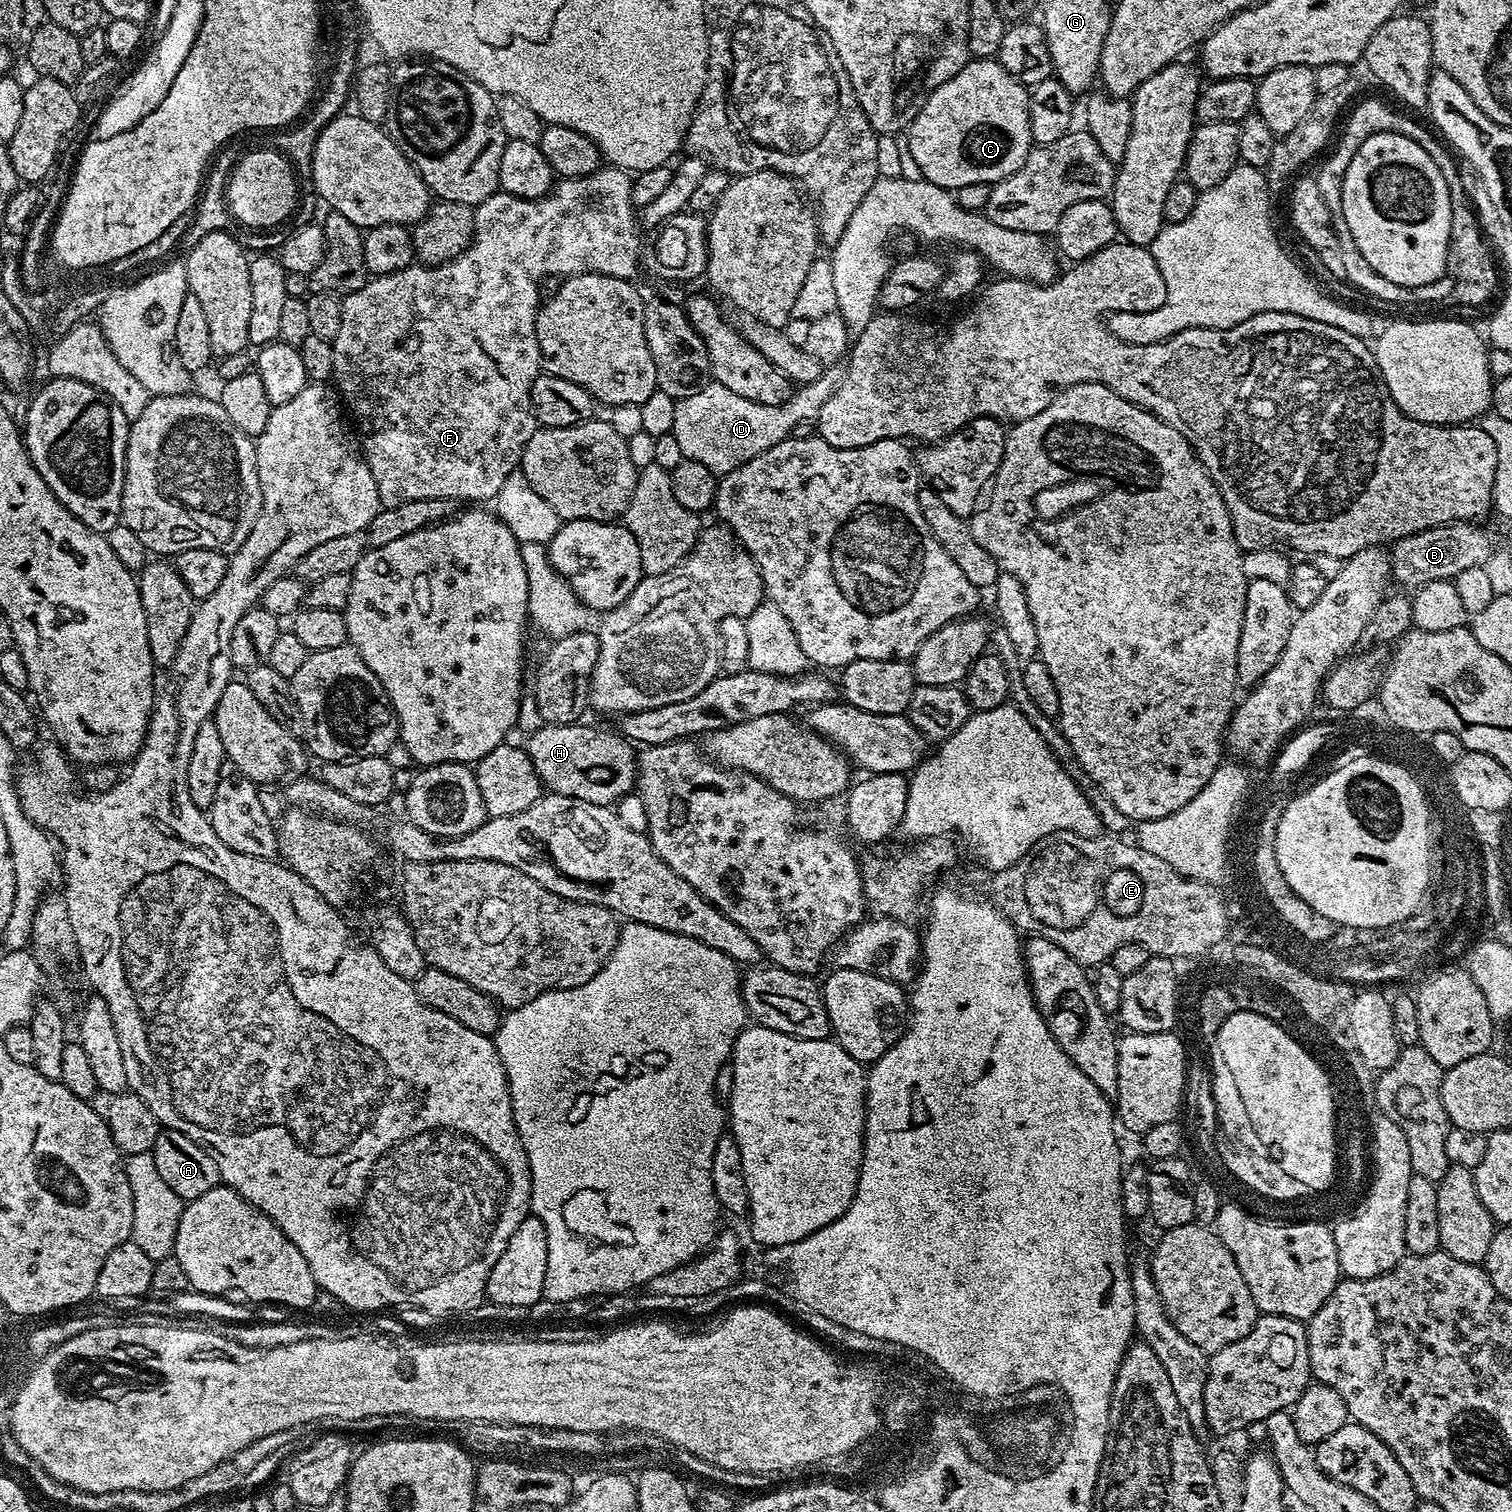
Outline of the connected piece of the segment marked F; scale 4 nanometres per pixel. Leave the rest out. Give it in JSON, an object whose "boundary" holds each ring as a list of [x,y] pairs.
{"boundary":[[[602,166],[597,172],[564,178],[553,183],[551,192],[546,196],[539,196],[537,200],[518,198],[514,194],[498,190],[481,204],[475,205],[472,244],[465,252],[445,264],[429,266],[414,262],[401,272],[371,277],[357,292],[343,297],[342,327],[338,330],[338,338],[332,340],[334,370],[331,383],[358,429],[364,461],[370,466],[370,474],[374,474],[383,507],[398,507],[399,504],[414,502],[416,499],[433,502],[491,501],[498,494],[498,490],[502,490],[502,482],[506,482],[508,475],[520,468],[526,442],[530,442],[538,427],[536,413],[532,410],[532,387],[536,377],[542,372],[536,337],[536,313],[542,303],[540,279],[543,276],[567,278],[583,272],[597,272],[603,276],[630,281],[637,279],[636,271],[642,268],[642,244],[640,248],[641,229],[638,227],[637,209],[632,207],[632,182],[633,177],[623,168]]]}

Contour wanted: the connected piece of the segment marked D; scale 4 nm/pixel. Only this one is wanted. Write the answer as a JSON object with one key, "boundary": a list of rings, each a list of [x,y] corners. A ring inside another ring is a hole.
{"boundary":[[[709,382],[698,394],[676,401],[671,434],[676,436],[684,458],[702,462],[702,466],[717,474],[732,472],[778,442],[789,439],[799,423],[819,421],[824,400],[818,398],[808,404],[808,392],[807,387],[800,386],[784,404],[760,405],[725,386]]]}

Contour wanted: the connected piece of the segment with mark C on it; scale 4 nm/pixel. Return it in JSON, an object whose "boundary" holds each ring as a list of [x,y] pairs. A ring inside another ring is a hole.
{"boundary":[[[994,58],[990,60],[969,59],[962,71],[954,74],[950,82],[942,82],[929,96],[925,96],[916,117],[908,125],[910,152],[914,156],[923,179],[939,188],[955,190],[970,186],[970,182],[997,184],[1002,178],[1010,178],[1033,150],[1030,134],[1029,89],[1025,88]]]}

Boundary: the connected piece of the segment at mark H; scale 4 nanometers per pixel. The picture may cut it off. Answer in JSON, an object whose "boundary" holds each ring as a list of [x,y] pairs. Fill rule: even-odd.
{"boundary":[[[584,722],[540,726],[529,738],[526,751],[534,762],[534,770],[540,775],[541,785],[557,796],[578,798],[582,802],[615,805],[617,800],[629,795],[636,786],[636,757],[633,745],[615,731],[603,732],[600,728],[587,728]]]}

